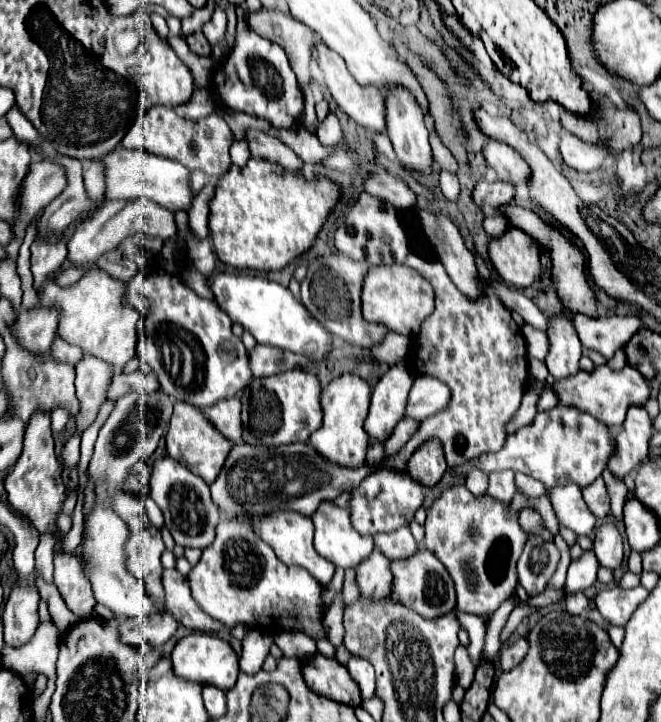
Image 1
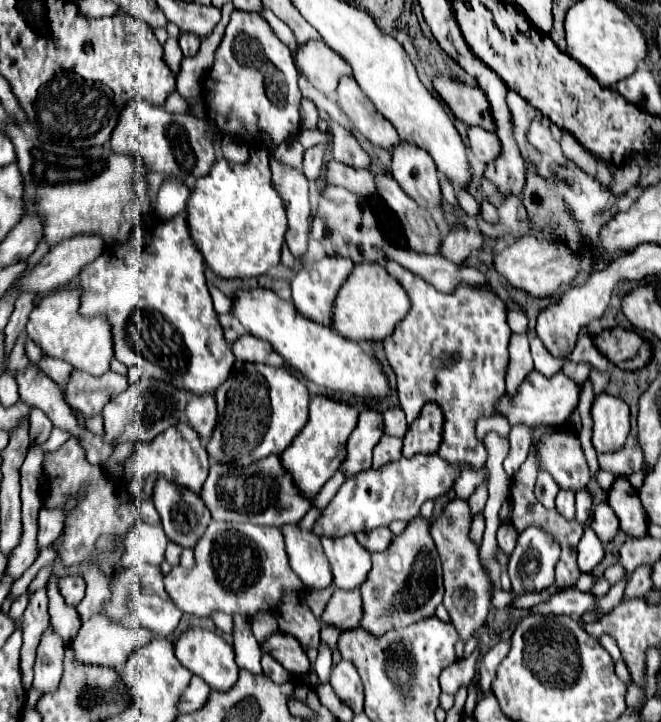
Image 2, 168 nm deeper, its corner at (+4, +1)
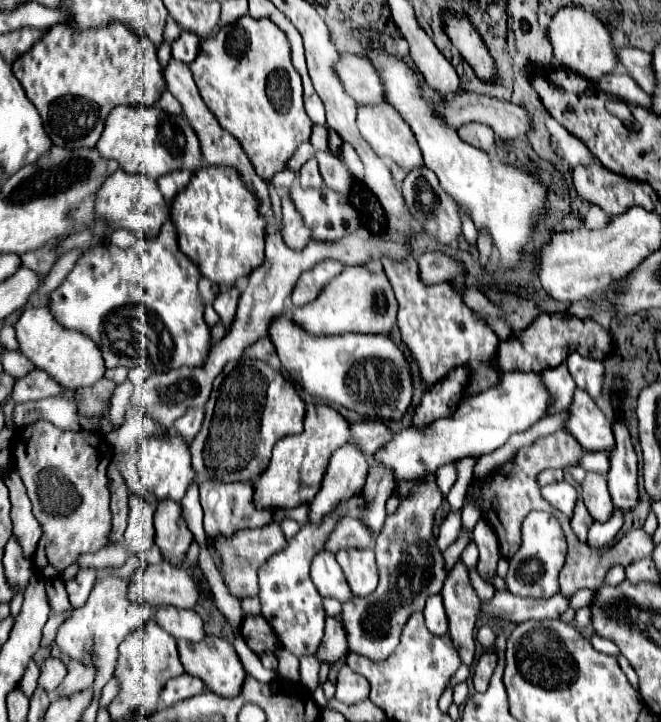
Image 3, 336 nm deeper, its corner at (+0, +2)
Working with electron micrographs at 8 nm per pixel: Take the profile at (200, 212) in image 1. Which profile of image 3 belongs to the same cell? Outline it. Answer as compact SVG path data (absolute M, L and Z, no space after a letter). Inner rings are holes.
M167 221L161 227L157 239L147 241L139 237L139 241L129 249L119 249L111 243L105 243L85 251L65 281L49 295L49 311L61 327L79 331L93 339L103 355L107 369L131 369L135 363L143 363L155 373L165 373L177 367L201 367L211 347L211 333L203 321L203 301L197 289L199 279L201 273L197 267L193 267L193 263L189 263L189 259L177 251L177 235L173 225Z

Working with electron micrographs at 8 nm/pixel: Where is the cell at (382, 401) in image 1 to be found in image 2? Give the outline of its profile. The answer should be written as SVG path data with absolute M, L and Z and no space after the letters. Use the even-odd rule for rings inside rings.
M365 408L359 414L359 424L349 436L349 458L341 466L347 476L371 468L373 448L383 436L383 412L375 408Z

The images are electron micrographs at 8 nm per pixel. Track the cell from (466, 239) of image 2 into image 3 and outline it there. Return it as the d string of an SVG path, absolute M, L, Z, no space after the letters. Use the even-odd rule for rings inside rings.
M431 251L431 253L423 253L419 259L419 279L425 285L435 285L435 283L443 283L447 279L459 279L459 275L463 273L463 269L459 267L457 261L441 255L441 251Z

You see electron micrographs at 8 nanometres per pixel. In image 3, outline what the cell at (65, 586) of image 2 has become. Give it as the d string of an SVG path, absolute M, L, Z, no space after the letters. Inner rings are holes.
M81 569L69 583L67 583L67 593L69 601L73 607L85 605L85 599L89 597L93 585L97 581L97 571L95 569Z

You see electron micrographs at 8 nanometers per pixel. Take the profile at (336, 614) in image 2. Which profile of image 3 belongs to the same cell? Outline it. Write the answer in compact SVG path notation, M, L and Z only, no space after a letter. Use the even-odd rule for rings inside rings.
M327 617L325 621L325 637L317 651L319 663L335 665L341 657L347 655L347 643L345 643L345 629L341 627L341 621L337 617Z

